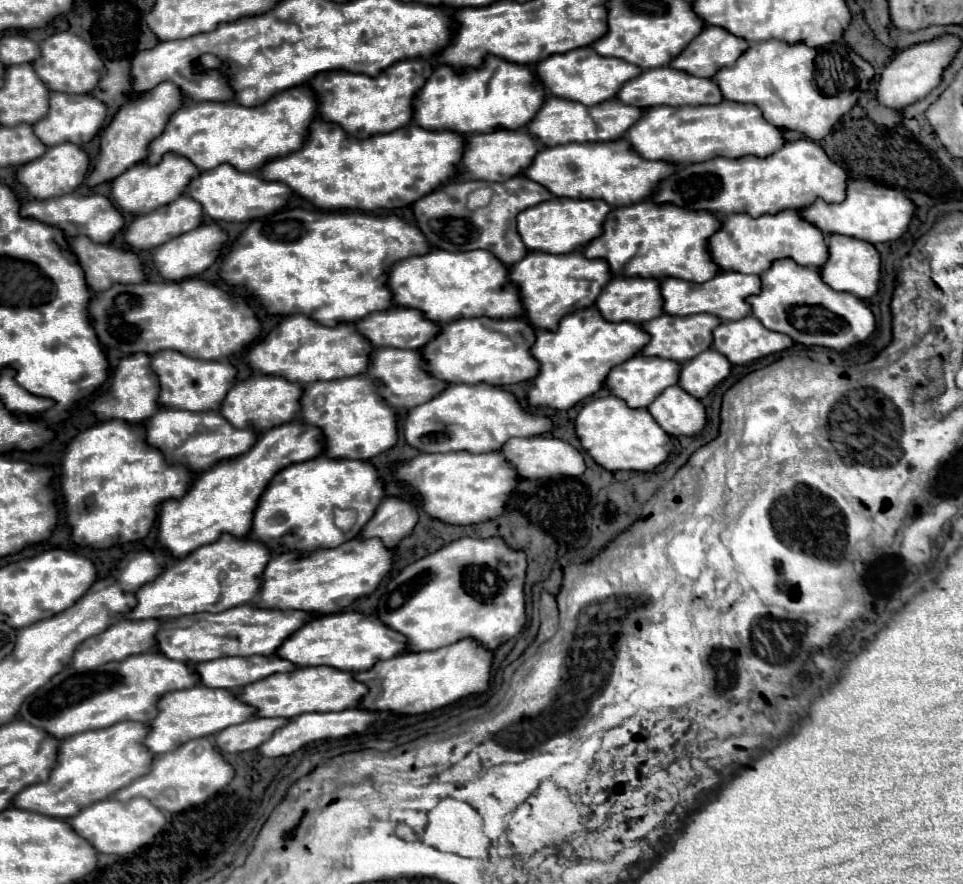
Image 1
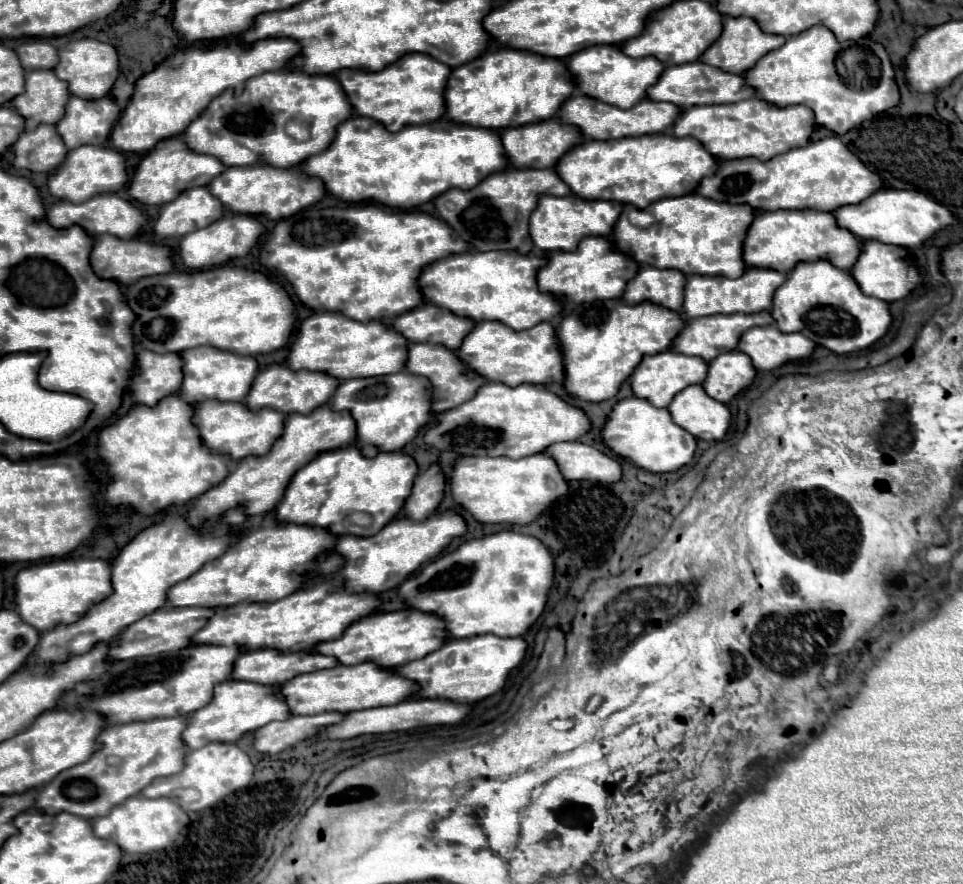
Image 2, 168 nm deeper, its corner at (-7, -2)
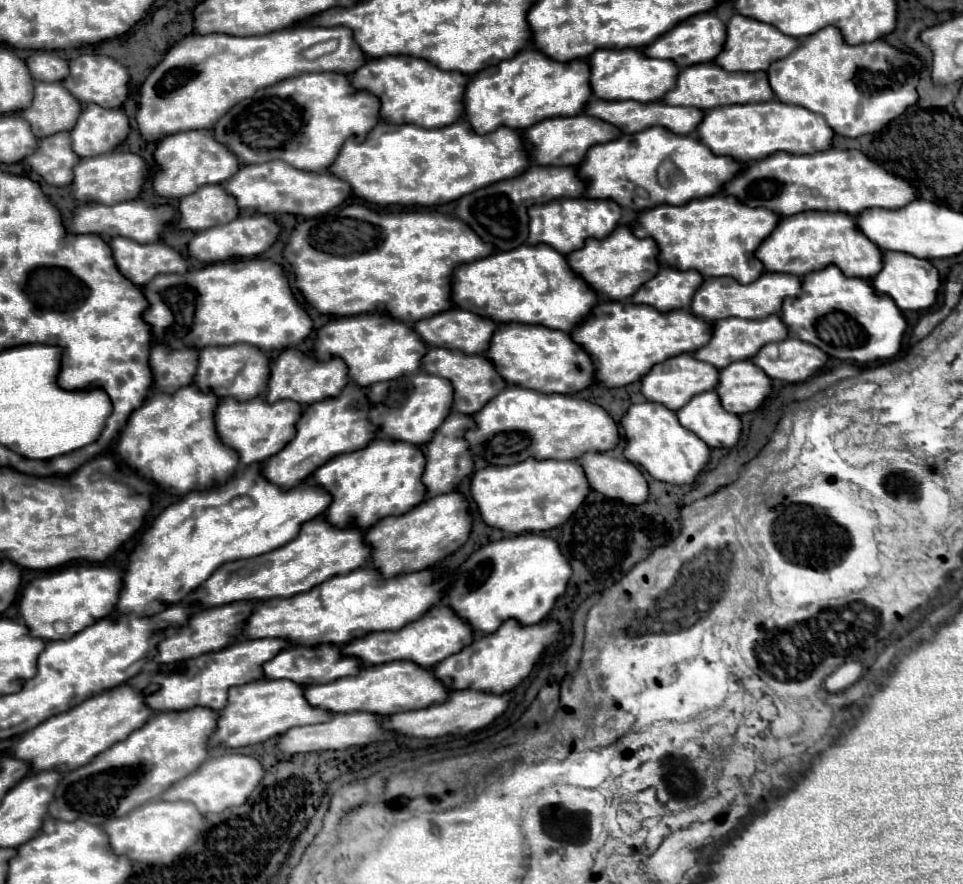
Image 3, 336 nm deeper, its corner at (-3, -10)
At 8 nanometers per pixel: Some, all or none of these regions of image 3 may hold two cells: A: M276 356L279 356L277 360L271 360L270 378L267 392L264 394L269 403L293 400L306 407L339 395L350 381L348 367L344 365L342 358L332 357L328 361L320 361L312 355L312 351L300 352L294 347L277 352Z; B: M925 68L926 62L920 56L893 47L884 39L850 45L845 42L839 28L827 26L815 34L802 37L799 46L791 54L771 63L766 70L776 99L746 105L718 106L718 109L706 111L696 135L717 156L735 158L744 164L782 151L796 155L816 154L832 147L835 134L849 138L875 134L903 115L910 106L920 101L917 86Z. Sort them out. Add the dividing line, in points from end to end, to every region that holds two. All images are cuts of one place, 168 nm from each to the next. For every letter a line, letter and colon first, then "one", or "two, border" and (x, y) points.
A: one
B: two, border (776, 99), (787, 103), (803, 105), (816, 113), (820, 113), (826, 123), (836, 133)

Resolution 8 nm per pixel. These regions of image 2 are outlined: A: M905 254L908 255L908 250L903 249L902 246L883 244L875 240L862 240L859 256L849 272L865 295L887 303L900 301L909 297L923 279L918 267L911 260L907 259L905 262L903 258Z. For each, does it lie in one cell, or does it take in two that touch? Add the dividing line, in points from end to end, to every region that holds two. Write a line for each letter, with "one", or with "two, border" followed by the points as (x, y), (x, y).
A: one

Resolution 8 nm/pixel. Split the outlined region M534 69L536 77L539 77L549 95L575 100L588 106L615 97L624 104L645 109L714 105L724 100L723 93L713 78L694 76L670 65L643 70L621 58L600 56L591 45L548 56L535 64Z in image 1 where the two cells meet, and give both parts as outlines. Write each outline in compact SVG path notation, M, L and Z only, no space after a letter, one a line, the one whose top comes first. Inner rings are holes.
M591 45L548 56L535 64L534 69L536 77L539 77L539 81L543 83L549 95L575 100L588 106L614 99L624 83L637 78L643 72L643 68L621 58L600 56Z
M662 66L643 70L637 78L632 78L622 85L617 99L622 103L638 108L687 107L696 105L714 105L724 100L719 85L713 78L701 78L692 73L683 72L673 66Z

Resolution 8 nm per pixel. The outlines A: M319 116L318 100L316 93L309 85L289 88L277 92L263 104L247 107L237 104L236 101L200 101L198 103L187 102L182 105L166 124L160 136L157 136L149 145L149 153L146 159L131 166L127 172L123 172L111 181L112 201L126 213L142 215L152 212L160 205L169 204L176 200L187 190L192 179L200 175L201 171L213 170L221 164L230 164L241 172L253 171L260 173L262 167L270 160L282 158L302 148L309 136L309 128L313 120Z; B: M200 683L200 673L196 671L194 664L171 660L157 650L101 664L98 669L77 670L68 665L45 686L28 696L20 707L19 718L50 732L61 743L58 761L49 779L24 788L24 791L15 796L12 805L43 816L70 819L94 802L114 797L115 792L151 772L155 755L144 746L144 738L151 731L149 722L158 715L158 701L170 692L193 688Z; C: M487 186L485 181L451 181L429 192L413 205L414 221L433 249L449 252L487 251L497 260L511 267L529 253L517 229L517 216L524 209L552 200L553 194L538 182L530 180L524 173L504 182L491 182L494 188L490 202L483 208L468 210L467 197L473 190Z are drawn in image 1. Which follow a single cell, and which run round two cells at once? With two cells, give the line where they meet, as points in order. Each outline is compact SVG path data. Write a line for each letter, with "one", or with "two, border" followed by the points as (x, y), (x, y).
A: two, border (145, 160), (155, 163), (164, 154), (172, 151), (188, 158), (200, 171)
B: two, border (148, 723), (131, 720), (118, 721), (107, 727), (88, 729), (69, 735), (61, 740)
C: one

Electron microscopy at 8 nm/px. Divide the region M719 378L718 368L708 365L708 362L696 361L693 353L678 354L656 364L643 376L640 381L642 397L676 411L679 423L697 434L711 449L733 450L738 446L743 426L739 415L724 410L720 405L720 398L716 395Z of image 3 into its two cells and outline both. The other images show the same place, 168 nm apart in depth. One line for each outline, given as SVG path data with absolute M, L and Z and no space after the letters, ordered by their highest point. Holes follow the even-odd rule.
M693 353L678 354L653 366L646 376L641 379L642 397L646 401L656 402L666 406L668 410L676 411L688 404L697 394L716 390L720 371L708 362L696 361Z
M716 390L697 394L688 404L676 410L679 423L697 434L711 449L733 450L741 436L741 418L724 410Z

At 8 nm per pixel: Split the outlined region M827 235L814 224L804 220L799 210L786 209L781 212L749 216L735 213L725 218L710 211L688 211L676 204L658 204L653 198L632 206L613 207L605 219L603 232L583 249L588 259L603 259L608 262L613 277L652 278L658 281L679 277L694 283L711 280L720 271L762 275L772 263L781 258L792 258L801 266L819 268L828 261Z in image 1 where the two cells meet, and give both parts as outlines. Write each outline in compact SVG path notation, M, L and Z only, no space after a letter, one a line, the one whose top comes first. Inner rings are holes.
M653 198L632 206L613 207L605 219L603 232L583 249L588 259L603 259L608 262L613 277L652 278L658 281L669 277L679 277L694 283L711 280L721 269L712 259L709 238L721 230L722 217L710 211L688 211L676 204L658 204Z
M786 209L760 217L735 213L722 221L721 230L709 238L709 251L721 271L762 275L781 258L792 258L801 266L819 269L828 261L827 235L804 220L799 210Z

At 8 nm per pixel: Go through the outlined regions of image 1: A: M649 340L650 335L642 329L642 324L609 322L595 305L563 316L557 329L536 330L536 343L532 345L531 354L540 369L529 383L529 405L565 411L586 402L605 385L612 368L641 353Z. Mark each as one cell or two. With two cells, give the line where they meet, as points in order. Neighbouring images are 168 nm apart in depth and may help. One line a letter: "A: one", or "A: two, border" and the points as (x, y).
A: one

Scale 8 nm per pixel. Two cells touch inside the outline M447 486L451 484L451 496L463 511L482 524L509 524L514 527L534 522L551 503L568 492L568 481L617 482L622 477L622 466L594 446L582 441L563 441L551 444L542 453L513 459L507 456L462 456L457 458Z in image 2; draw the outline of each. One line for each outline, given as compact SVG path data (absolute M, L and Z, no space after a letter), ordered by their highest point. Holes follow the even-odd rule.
M582 441L556 442L542 453L555 460L565 481L613 483L622 477L619 461Z
M532 454L513 459L507 456L462 456L457 458L447 486L451 484L451 496L463 511L482 524L509 524L514 527L534 522L551 503L568 492L568 481L565 481L555 460L546 454Z

